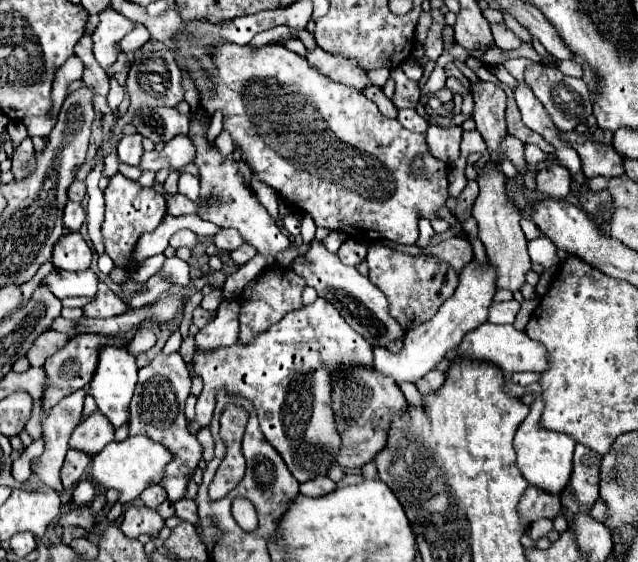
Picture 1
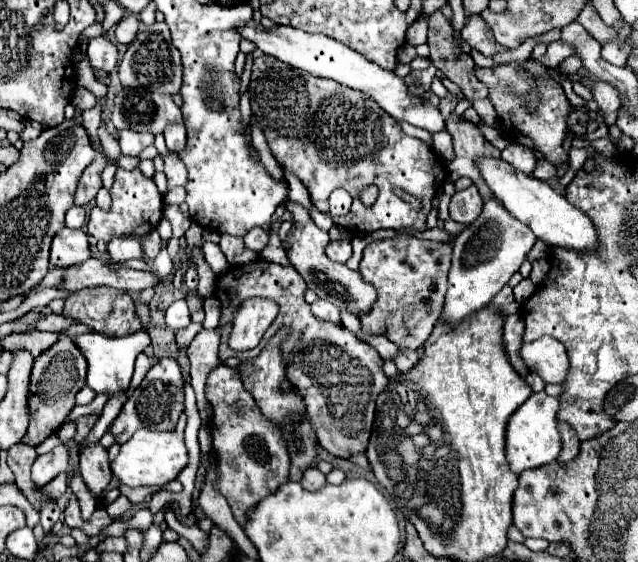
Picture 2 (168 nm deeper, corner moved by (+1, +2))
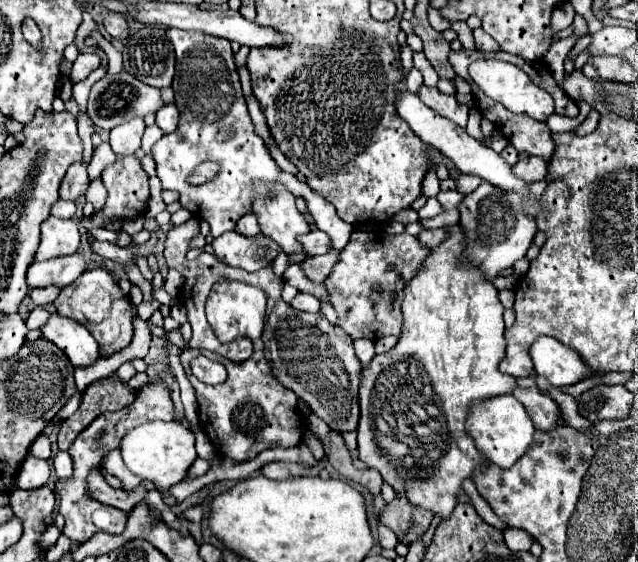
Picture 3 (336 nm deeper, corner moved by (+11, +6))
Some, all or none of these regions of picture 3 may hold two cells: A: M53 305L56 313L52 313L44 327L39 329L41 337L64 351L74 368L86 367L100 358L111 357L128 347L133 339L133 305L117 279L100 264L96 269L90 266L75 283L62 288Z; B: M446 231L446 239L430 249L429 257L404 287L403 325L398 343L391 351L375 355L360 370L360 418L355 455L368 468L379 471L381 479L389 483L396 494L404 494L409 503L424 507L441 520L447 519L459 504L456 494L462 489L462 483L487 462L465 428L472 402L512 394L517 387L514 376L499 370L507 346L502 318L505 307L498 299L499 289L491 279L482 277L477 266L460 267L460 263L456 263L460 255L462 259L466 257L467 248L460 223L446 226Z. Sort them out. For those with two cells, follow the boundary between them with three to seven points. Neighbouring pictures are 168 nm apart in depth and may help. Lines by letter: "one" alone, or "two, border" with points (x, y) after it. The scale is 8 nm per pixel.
A: two, border (55, 313), (77, 320), (98, 344), (100, 357)
B: one

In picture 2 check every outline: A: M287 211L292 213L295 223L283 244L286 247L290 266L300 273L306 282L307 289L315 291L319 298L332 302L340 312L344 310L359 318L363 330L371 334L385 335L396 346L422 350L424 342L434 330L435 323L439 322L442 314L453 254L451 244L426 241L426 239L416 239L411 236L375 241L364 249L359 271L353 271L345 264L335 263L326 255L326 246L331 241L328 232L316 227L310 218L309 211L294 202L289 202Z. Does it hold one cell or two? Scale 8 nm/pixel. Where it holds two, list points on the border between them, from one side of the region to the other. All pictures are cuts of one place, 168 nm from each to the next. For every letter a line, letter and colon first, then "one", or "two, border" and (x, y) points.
A: two, border (359, 271), (361, 276), (373, 286), (377, 294), (369, 310), (358, 317)

